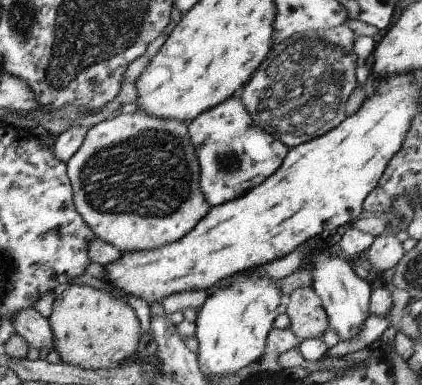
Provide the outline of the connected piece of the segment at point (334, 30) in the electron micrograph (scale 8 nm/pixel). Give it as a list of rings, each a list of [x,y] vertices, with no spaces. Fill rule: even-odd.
[[[340,24],[329,29],[316,29],[306,35],[290,36],[289,39],[281,40],[280,44],[272,45],[268,54],[238,91],[239,99],[252,122],[276,140],[281,140],[288,149],[338,126],[345,119],[346,99],[356,86],[354,69],[357,54],[353,49],[354,39],[352,30]]]

